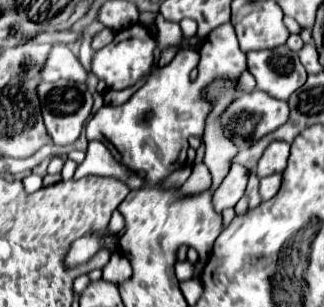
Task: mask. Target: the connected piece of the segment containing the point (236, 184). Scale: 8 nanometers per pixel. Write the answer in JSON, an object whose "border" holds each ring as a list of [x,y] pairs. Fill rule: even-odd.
{"border":[[[231,166],[229,174],[223,178],[221,186],[213,192],[213,208],[221,214],[225,208],[233,208],[243,196],[247,184],[247,170],[243,166]]]}

